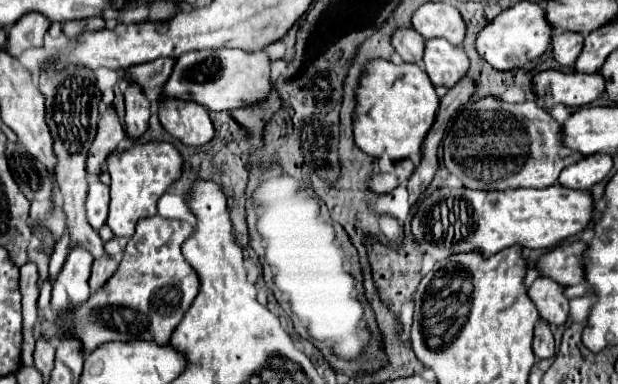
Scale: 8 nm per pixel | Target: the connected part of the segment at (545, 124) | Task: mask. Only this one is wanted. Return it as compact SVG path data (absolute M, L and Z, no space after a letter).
M481 97L467 105L447 127L443 139L443 163L469 189L505 191L517 187L549 187L559 173L581 159L577 151L563 147L561 125L535 101L505 103L499 97Z

